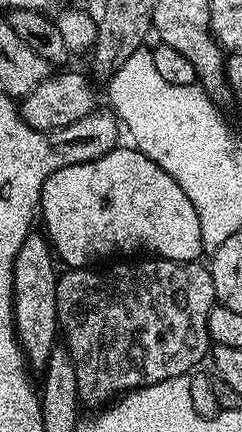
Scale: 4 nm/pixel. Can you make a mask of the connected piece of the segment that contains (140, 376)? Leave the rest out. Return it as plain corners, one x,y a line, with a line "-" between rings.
155,256
116,260
108,265
112,264
105,270
68,268
57,280
59,329
63,345
67,346
74,360
80,401
85,407
103,408
143,386
153,386
174,376
191,375
199,367
196,365
210,354
208,317
217,301
212,271
207,265
200,266
199,261
175,262

